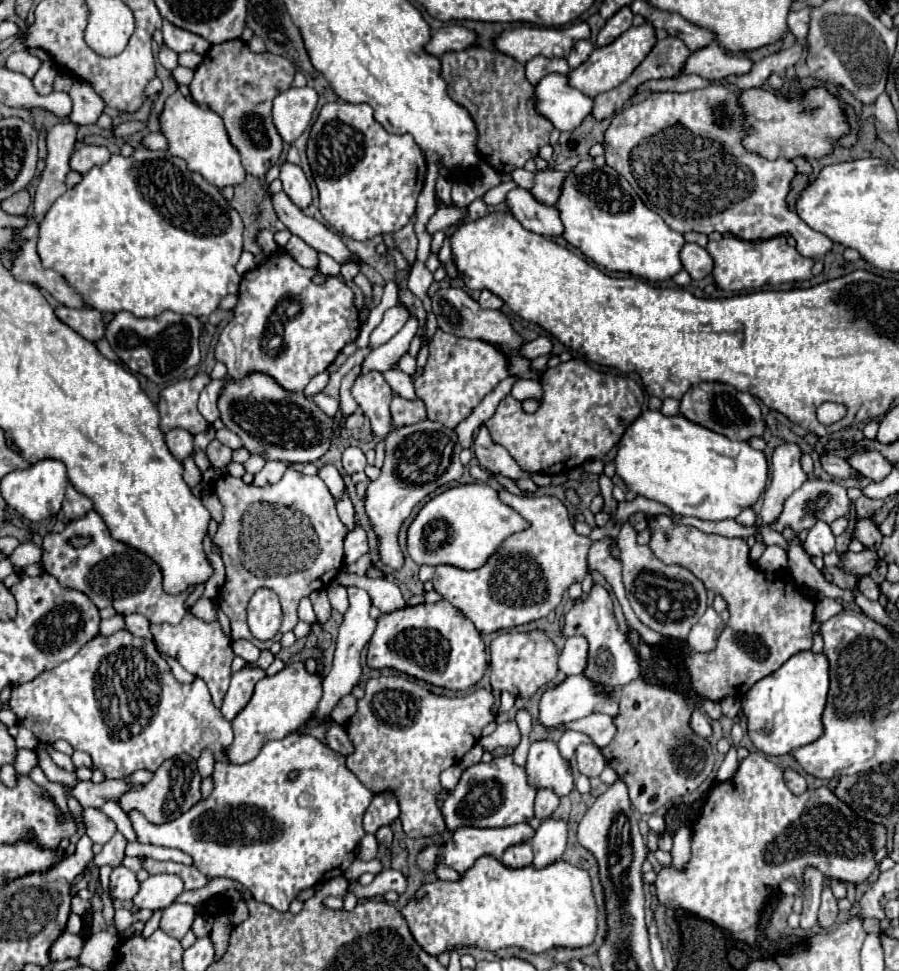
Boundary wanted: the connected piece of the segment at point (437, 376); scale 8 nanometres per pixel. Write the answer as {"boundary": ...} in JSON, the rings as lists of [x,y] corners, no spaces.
{"boundary":[[[437,329],[429,343],[427,365],[415,379],[415,393],[425,403],[431,421],[455,429],[505,377],[509,377],[507,359],[495,345],[477,339],[459,339]]]}

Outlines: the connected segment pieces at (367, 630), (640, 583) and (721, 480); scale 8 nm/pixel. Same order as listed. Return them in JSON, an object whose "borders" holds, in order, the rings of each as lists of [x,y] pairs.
{"borders":[[[[349,587],[349,609],[347,613],[343,613],[343,621],[339,625],[339,635],[337,635],[337,649],[335,649],[335,659],[333,659],[333,669],[329,671],[329,675],[323,681],[323,699],[319,701],[319,709],[315,713],[315,717],[311,719],[309,725],[319,725],[321,719],[331,715],[331,709],[337,705],[337,701],[343,695],[349,695],[351,689],[359,683],[361,677],[361,665],[359,665],[359,657],[363,647],[369,643],[373,631],[375,631],[375,619],[371,619],[369,609],[371,609],[371,599],[369,593],[359,589],[359,587]]],[[[629,523],[621,527],[617,545],[621,551],[623,585],[627,591],[627,599],[639,621],[665,637],[683,641],[707,609],[705,585],[681,565],[665,565],[653,555],[647,545],[637,545],[637,531]]],[[[643,411],[625,431],[615,457],[617,475],[631,491],[667,505],[677,515],[689,515],[703,521],[735,519],[743,509],[753,507],[767,487],[769,465],[763,451],[753,449],[747,441],[731,441],[679,415],[665,417],[659,411]]]]}

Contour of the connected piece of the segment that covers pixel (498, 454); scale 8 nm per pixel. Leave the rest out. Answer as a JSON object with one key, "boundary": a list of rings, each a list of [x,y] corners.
{"boundary":[[[481,425],[479,435],[475,439],[475,457],[483,469],[487,469],[493,475],[503,475],[509,479],[529,477],[529,473],[521,471],[521,467],[515,463],[515,459],[509,455],[507,449],[493,443],[489,437],[489,431],[485,425]]]}

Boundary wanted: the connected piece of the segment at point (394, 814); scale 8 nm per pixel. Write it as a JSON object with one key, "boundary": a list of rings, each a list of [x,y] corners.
{"boundary":[[[379,793],[373,797],[369,809],[365,811],[363,827],[367,833],[375,833],[379,827],[391,825],[399,817],[399,803],[393,793]]]}

